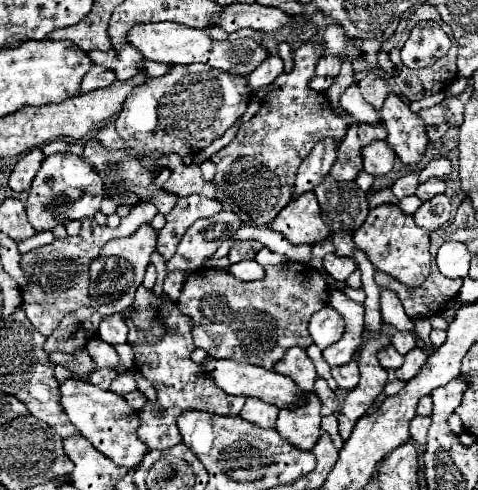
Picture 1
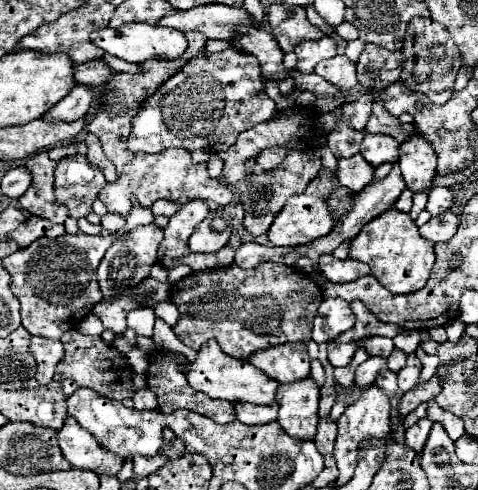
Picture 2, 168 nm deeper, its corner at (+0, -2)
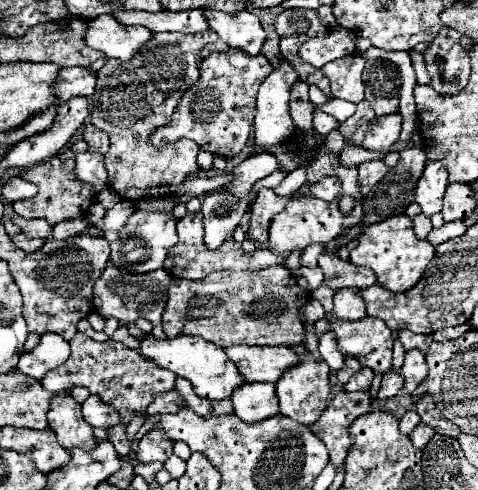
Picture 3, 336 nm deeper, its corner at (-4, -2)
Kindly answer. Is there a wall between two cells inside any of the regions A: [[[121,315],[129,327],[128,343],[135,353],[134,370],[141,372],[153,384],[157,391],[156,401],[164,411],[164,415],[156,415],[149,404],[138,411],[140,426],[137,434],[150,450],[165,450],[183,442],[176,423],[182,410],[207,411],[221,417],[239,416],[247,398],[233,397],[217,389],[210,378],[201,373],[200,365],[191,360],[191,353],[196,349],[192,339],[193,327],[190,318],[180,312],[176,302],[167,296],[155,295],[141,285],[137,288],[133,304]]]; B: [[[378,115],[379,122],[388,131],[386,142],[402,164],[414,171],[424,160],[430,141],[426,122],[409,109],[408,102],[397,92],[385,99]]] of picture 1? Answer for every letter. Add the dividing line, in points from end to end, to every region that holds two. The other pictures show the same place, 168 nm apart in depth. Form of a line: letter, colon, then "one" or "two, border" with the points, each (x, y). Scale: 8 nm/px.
A: one
B: one

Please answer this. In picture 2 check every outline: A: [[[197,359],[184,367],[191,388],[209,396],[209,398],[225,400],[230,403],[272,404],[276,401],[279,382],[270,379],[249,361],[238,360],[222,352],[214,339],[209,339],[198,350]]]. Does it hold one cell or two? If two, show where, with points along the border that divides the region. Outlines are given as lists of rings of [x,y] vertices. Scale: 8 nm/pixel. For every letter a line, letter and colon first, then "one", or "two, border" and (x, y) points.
A: one

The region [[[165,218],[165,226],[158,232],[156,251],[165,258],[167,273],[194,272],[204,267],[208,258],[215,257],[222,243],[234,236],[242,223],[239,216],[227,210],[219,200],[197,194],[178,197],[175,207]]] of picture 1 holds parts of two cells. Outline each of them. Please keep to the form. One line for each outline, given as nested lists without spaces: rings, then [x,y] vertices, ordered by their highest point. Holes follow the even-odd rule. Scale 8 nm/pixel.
[[[193,194],[185,198],[178,197],[175,207],[165,215],[165,226],[158,232],[156,251],[169,262],[174,256],[185,231],[196,220],[214,218],[225,208],[214,198],[205,198]]]
[[[226,208],[214,218],[196,220],[182,236],[173,258],[167,262],[166,272],[194,272],[204,267],[222,243],[235,235],[241,223],[239,216]]]

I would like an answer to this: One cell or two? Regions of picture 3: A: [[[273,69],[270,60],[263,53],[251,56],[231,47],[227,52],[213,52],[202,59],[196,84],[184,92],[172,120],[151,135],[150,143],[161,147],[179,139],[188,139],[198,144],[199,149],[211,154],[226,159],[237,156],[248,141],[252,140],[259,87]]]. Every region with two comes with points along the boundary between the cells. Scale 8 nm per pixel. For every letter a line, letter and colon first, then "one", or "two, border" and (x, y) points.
A: one

